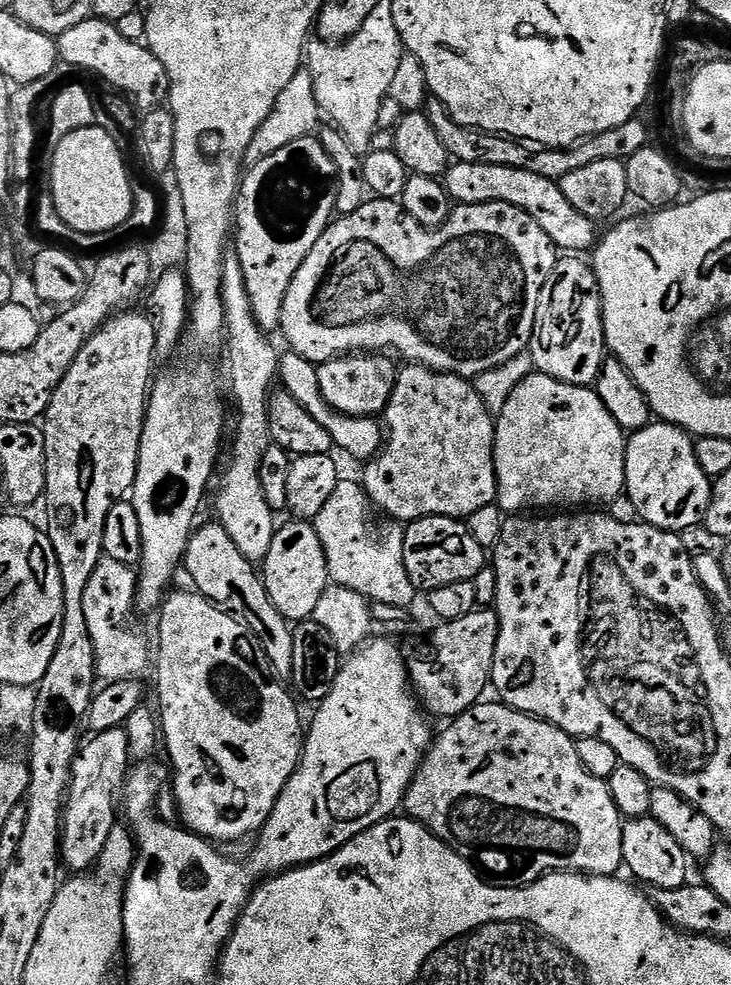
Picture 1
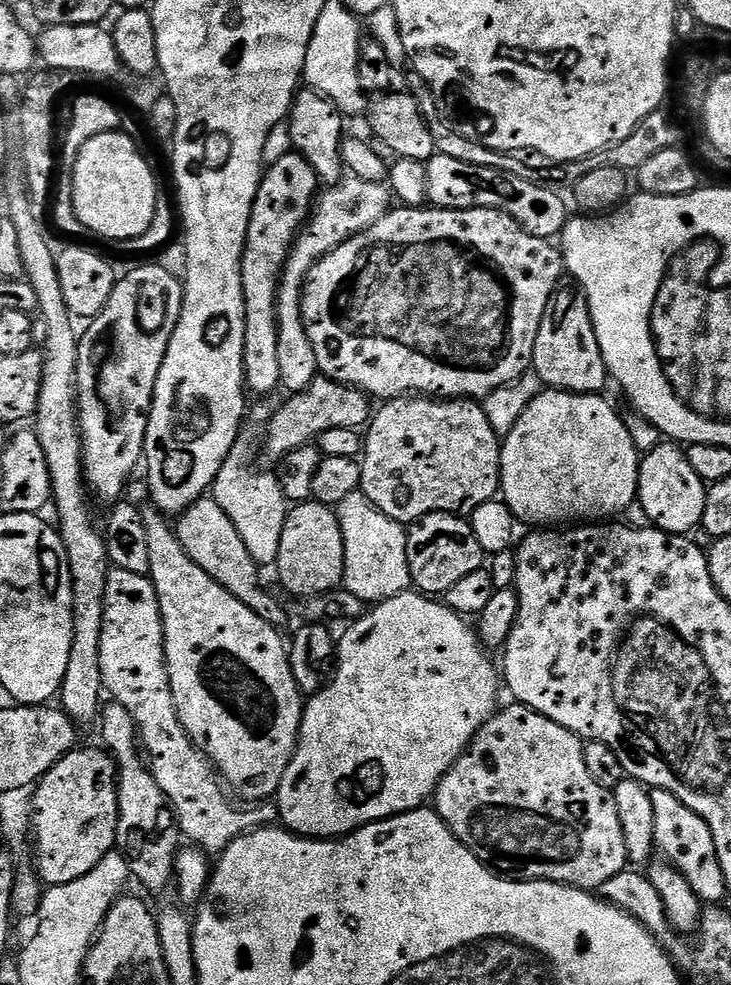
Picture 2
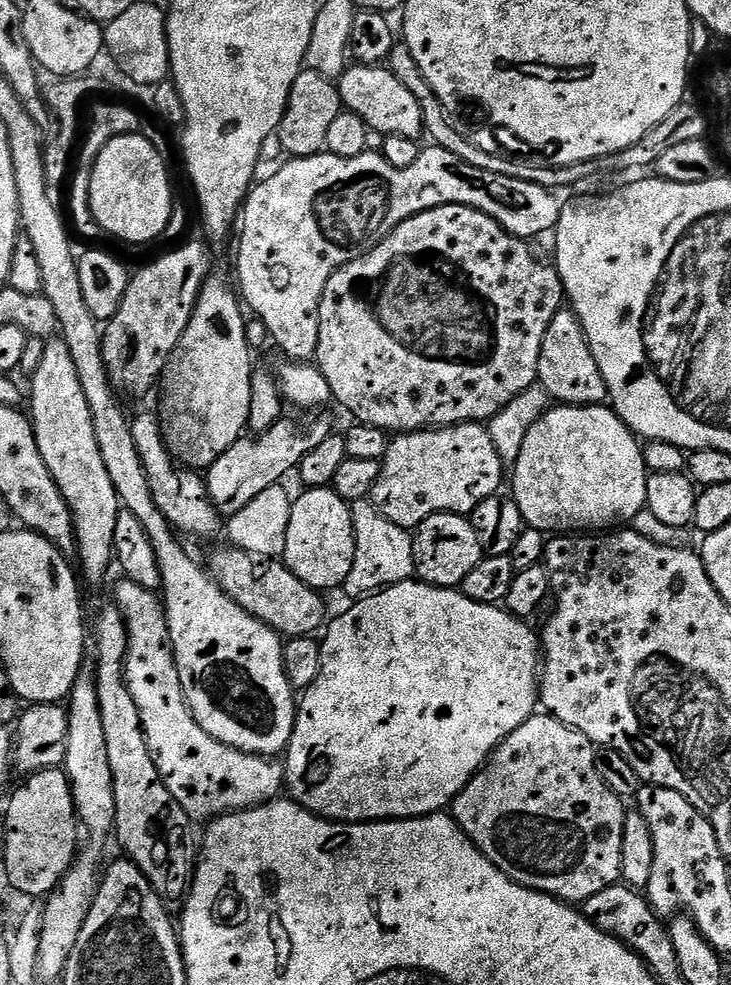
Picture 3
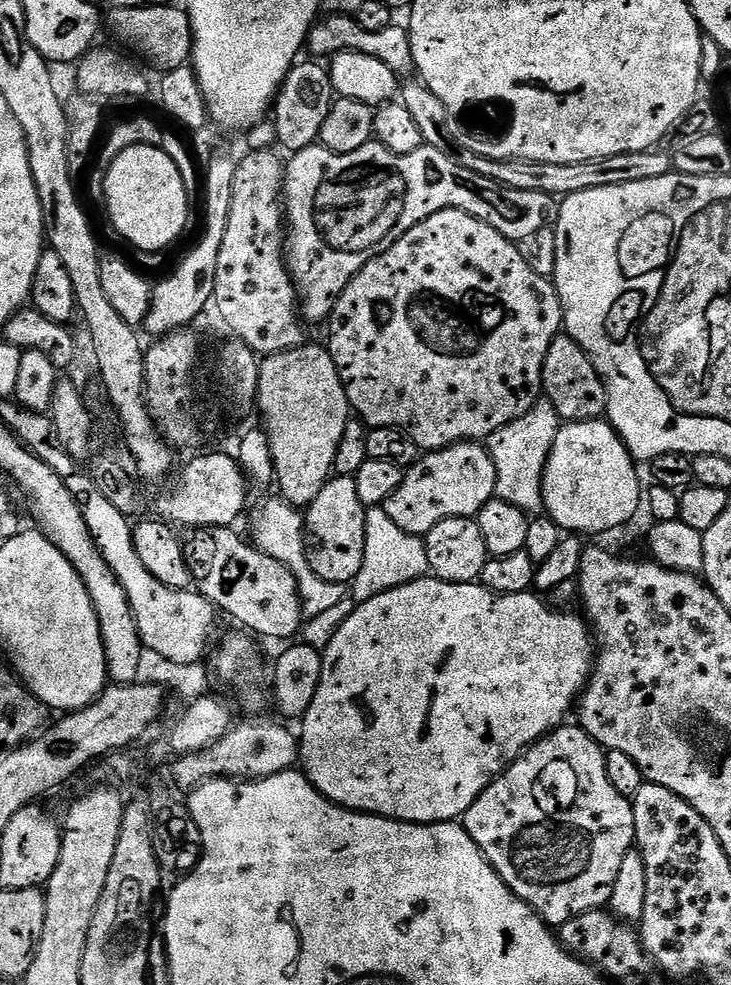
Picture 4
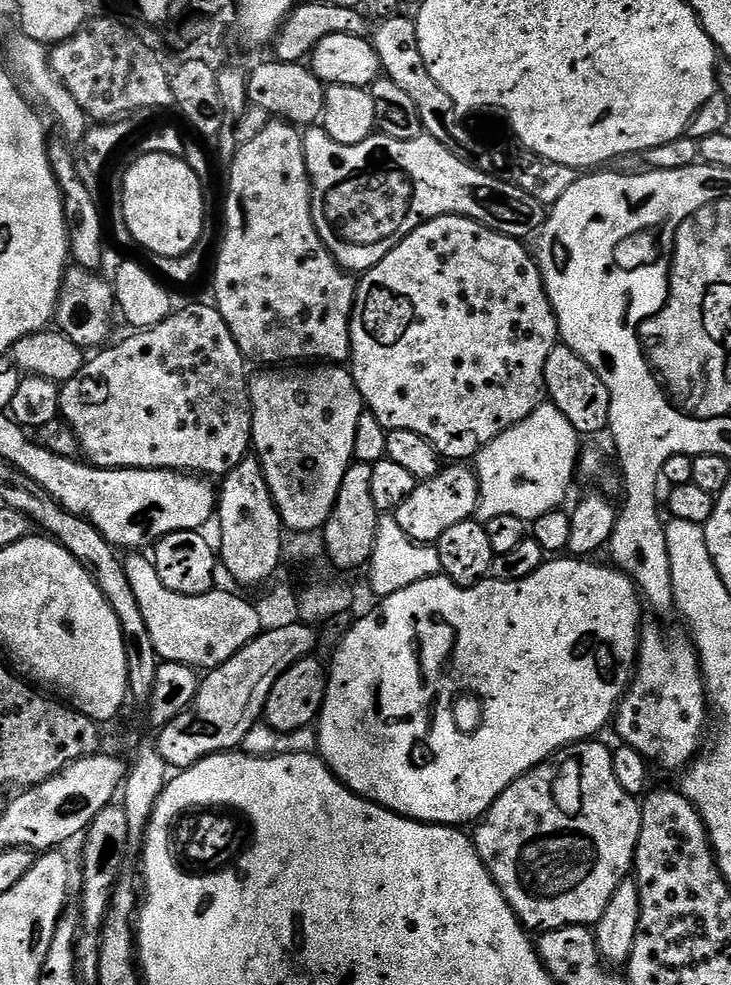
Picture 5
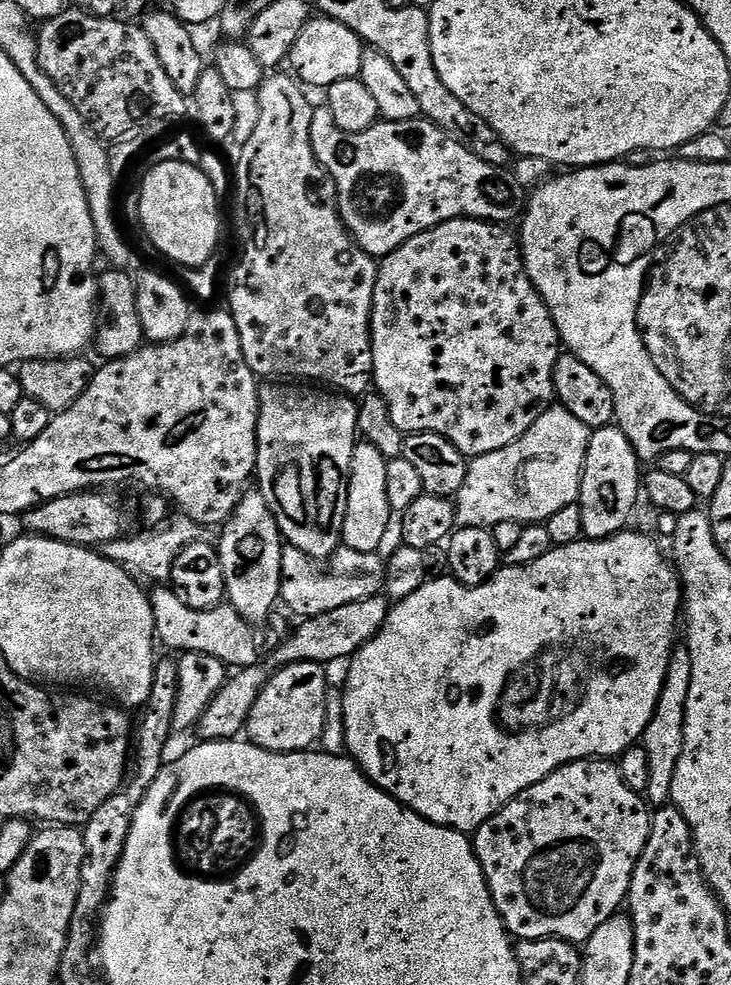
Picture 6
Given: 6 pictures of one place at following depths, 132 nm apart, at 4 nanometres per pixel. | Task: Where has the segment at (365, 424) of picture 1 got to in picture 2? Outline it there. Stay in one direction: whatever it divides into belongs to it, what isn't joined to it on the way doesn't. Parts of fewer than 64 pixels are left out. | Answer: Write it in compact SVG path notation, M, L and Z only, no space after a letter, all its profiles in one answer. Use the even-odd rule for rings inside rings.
M349 175L338 184L331 185L328 192L319 197L314 205L314 215L304 225L292 246L292 253L284 264L284 275L280 277L280 289L276 295L276 326L278 328L278 378L280 388L288 394L306 391L316 379L320 367L314 358L314 346L306 334L300 309L300 293L308 278L309 270L326 254L342 246L350 238L362 234L374 226L390 211L390 192L383 183L375 184Z

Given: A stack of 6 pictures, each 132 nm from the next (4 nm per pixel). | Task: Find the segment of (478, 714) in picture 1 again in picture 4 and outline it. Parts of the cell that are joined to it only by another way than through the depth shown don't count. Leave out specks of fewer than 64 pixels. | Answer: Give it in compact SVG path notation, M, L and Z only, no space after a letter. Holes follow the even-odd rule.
M579 726L553 728L513 760L501 776L466 810L464 829L480 847L494 871L549 926L559 926L583 912L607 905L622 858L636 842L634 810L627 796L620 796L606 774L606 752Z

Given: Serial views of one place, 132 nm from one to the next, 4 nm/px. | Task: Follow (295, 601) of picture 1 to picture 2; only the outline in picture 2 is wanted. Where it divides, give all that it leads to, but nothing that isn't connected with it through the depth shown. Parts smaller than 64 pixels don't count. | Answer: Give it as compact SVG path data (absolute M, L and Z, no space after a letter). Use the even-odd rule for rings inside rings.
M311 499L305 503L297 504L289 511L286 522L282 526L282 542L278 546L278 558L274 571L280 575L280 584L292 596L320 596L332 587L344 583L344 543L342 530L338 526L335 511L327 504L319 504Z

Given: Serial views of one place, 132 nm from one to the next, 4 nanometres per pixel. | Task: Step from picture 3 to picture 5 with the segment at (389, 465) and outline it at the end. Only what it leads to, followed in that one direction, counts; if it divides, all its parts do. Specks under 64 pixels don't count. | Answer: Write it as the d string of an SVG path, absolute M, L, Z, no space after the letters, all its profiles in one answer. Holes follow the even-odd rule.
M456 462L451 466L441 467L440 472L429 480L421 480L416 485L414 494L398 506L394 513L398 526L406 530L409 540L418 544L435 545L458 522L466 522L477 515L476 508L481 507L480 487L475 471L463 463Z

